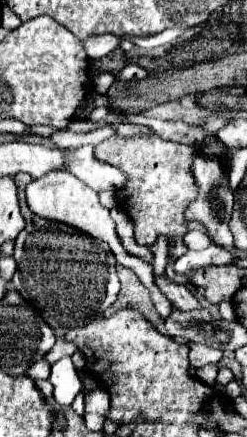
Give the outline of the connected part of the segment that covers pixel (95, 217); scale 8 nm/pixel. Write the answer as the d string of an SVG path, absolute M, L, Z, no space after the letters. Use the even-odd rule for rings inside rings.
M58 171L58 173L48 173L40 179L34 179L32 183L28 183L26 187L26 199L28 199L28 207L32 213L36 213L38 217L46 217L46 219L52 219L52 221L60 221L60 223L66 223L70 227L76 227L80 231L84 231L86 235L98 239L98 241L104 241L110 245L112 253L116 255L116 261L124 267L130 267L138 279L148 287L150 291L150 297L152 297L152 303L156 307L156 311L160 313L162 319L168 319L170 315L170 307L172 303L168 303L166 295L160 293L160 289L156 287L154 283L154 275L152 275L152 265L144 259L138 259L138 257L130 257L126 253L126 249L122 247L120 243L120 237L116 235L114 231L114 221L110 217L110 211L104 209L98 201L98 193L94 189L90 189L88 185L82 185L80 179L76 179L74 175L66 173L66 171Z

